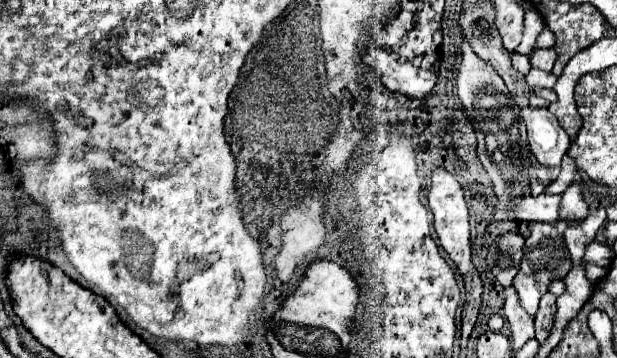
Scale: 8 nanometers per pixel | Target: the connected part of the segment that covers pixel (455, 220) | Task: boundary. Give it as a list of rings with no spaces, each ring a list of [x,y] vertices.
[[[437,168],[433,172],[431,178],[431,188],[429,188],[429,208],[433,210],[435,216],[435,230],[439,236],[439,244],[443,246],[443,250],[447,252],[447,256],[453,260],[453,264],[457,266],[459,274],[463,276],[465,282],[465,290],[467,290],[467,304],[465,304],[465,316],[475,316],[481,308],[481,296],[483,296],[483,282],[479,272],[473,266],[471,260],[471,242],[469,242],[469,212],[467,212],[467,204],[463,200],[463,192],[461,192],[461,184],[449,176],[449,172],[445,172],[443,168]]]

